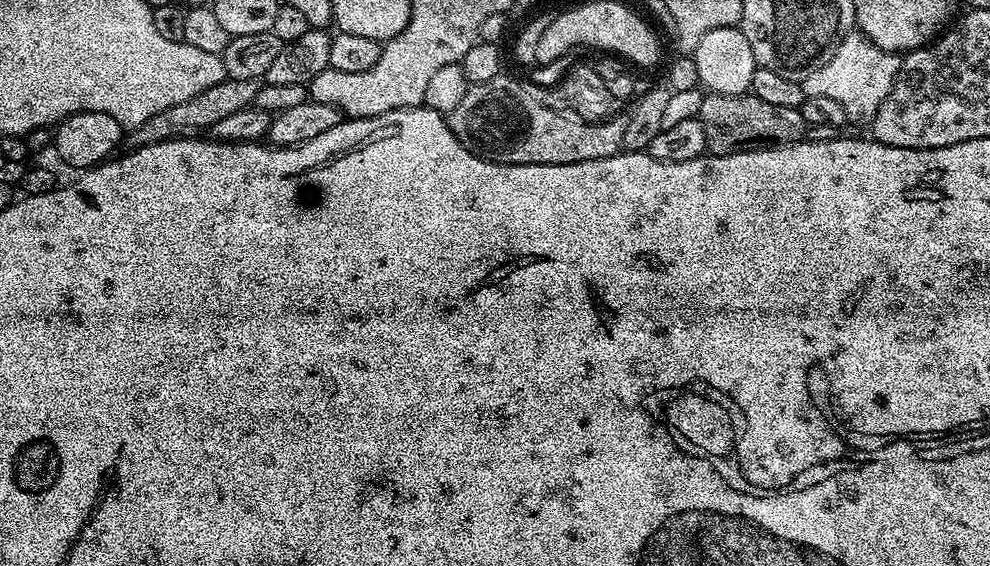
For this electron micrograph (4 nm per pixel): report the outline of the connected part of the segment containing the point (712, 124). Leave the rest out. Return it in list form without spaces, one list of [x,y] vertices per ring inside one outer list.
[[[708,92],[702,98],[698,119],[706,134],[708,152],[714,156],[752,152],[755,148],[777,148],[783,144],[797,144],[805,139],[806,125],[799,108],[773,106],[751,94],[735,96]]]

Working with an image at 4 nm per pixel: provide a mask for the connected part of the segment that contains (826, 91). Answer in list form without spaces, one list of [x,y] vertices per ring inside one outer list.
[[[849,34],[844,41],[834,50],[830,62],[814,74],[810,74],[804,81],[805,96],[817,96],[818,98],[830,98],[842,106],[845,117],[851,120],[864,120],[870,122],[882,106],[882,98],[890,94],[890,90],[896,81],[896,75],[900,69],[901,57],[895,52],[887,52],[880,49],[874,42],[861,34]]]

